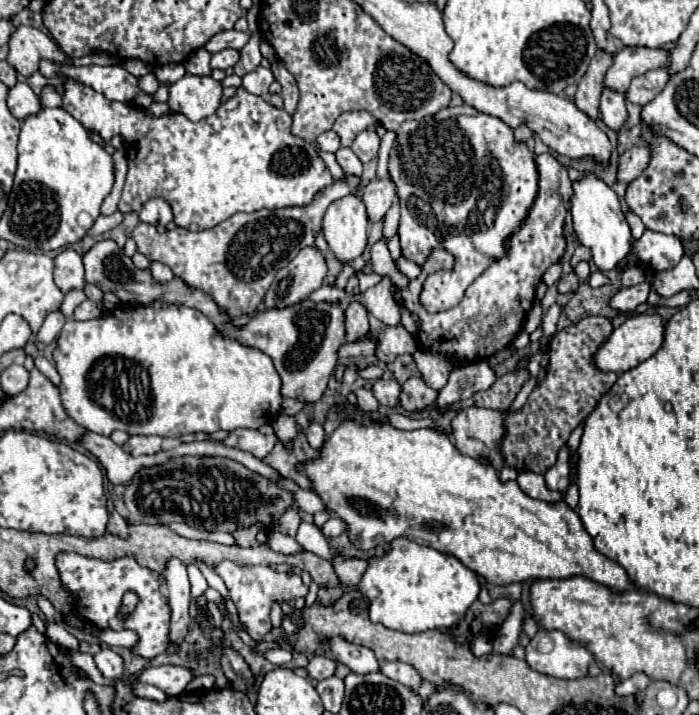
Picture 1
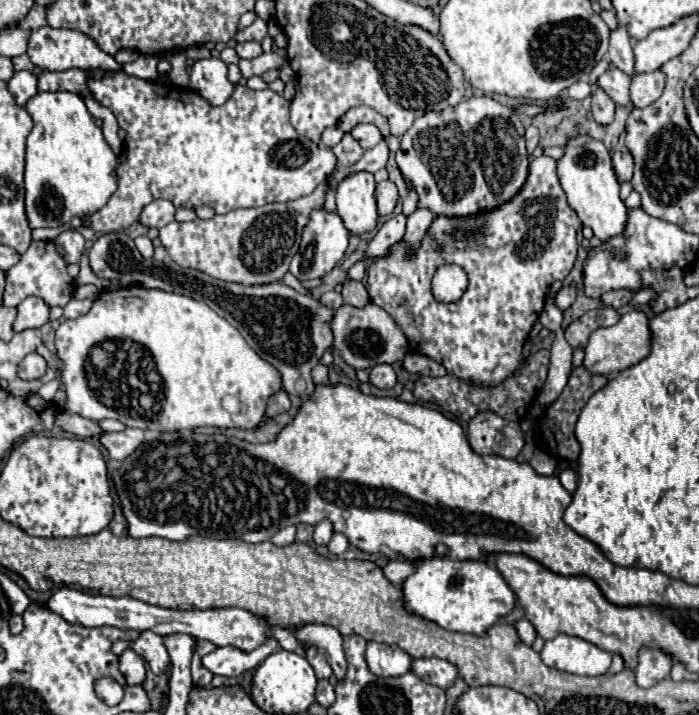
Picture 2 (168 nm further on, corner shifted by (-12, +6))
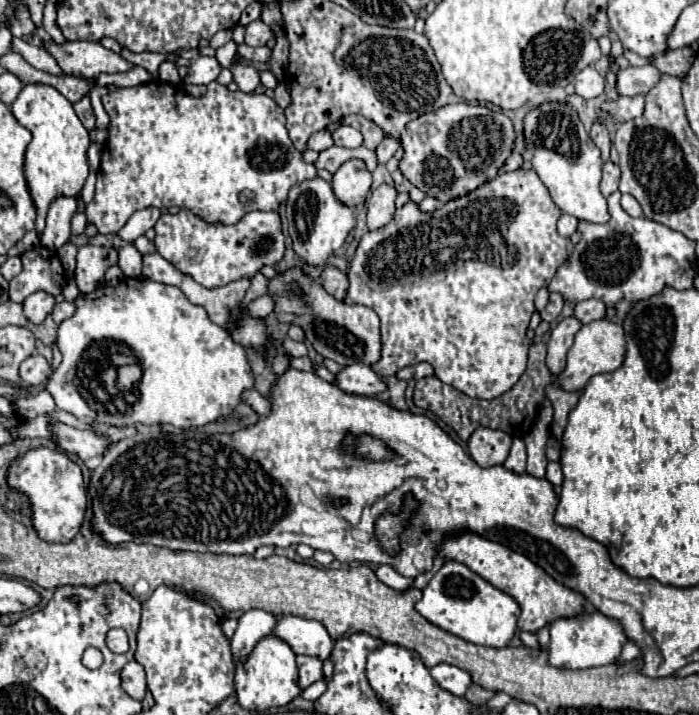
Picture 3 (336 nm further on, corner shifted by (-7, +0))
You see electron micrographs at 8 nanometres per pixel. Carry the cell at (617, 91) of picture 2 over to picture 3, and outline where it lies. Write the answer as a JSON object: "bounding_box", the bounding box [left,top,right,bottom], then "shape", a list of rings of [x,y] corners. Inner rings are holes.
{"bounding_box":[575,67,605,99],"shape":[[[587,67],[575,77],[575,89],[577,89],[577,95],[581,95],[585,99],[595,99],[595,97],[603,95],[605,79],[593,67]]]}

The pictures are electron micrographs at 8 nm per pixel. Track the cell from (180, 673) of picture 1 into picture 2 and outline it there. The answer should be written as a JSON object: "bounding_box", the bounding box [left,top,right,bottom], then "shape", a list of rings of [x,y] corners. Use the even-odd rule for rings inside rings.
{"bounding_box":[202,643,278,677],"shape":[[[266,643],[264,647],[256,647],[254,651],[242,651],[234,645],[226,645],[204,655],[202,665],[214,675],[238,677],[244,671],[256,669],[260,659],[264,659],[264,655],[270,655],[274,649],[278,649],[278,643]]]}

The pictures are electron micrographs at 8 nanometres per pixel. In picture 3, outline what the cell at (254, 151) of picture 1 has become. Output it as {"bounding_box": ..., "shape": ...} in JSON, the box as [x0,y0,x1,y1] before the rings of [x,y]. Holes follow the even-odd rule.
{"bounding_box":[85,81,317,235],"shape":[[[149,81],[149,83],[143,83],[143,85],[137,85],[137,87],[117,87],[115,91],[103,95],[103,107],[111,119],[111,125],[109,125],[109,141],[105,143],[105,149],[101,153],[101,167],[97,171],[97,191],[95,191],[95,199],[87,205],[87,211],[85,211],[85,217],[87,217],[87,223],[93,223],[97,227],[97,233],[99,235],[115,235],[121,231],[121,227],[127,223],[127,219],[135,213],[135,211],[141,211],[145,207],[185,207],[185,209],[191,209],[193,213],[201,215],[205,221],[209,223],[215,223],[215,221],[223,221],[223,223],[235,223],[239,221],[245,213],[253,211],[253,209],[259,209],[259,211],[275,211],[281,203],[287,201],[289,197],[289,191],[303,183],[303,181],[309,181],[311,177],[317,177],[317,169],[315,165],[311,163],[305,163],[303,161],[303,155],[301,151],[297,151],[287,135],[287,129],[285,129],[285,113],[283,109],[267,95],[257,95],[257,93],[241,93],[241,91],[229,91],[227,87],[219,85],[219,83],[209,83],[207,87],[207,95],[203,97],[191,97],[187,95],[185,91],[181,91],[177,85],[171,85],[171,83],[163,83],[163,81]]]}

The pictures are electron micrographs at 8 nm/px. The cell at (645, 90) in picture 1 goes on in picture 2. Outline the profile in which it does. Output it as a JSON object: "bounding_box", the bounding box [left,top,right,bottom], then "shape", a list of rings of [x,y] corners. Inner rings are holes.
{"bounding_box":[630,69,664,109],"shape":[[[660,69],[650,71],[650,73],[640,73],[630,83],[632,105],[638,109],[648,107],[660,97],[660,91],[664,91],[664,73]]]}

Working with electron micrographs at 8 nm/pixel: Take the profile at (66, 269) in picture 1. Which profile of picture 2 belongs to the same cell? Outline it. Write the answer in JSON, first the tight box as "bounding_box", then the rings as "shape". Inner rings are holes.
{"bounding_box":[54,229,84,263],"shape":[[[66,229],[54,239],[56,249],[66,259],[66,263],[80,263],[80,255],[84,251],[84,237],[76,229]]]}

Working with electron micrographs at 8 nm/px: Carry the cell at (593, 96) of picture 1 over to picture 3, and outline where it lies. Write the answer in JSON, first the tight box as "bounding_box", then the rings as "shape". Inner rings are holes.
{"bounding_box":[591,121,611,161],"shape":[[[595,121],[595,123],[593,123],[593,127],[591,127],[591,139],[593,139],[593,143],[601,149],[603,161],[607,161],[607,159],[609,159],[611,137],[609,137],[609,131],[607,131],[607,127],[603,125],[603,121]]]}

